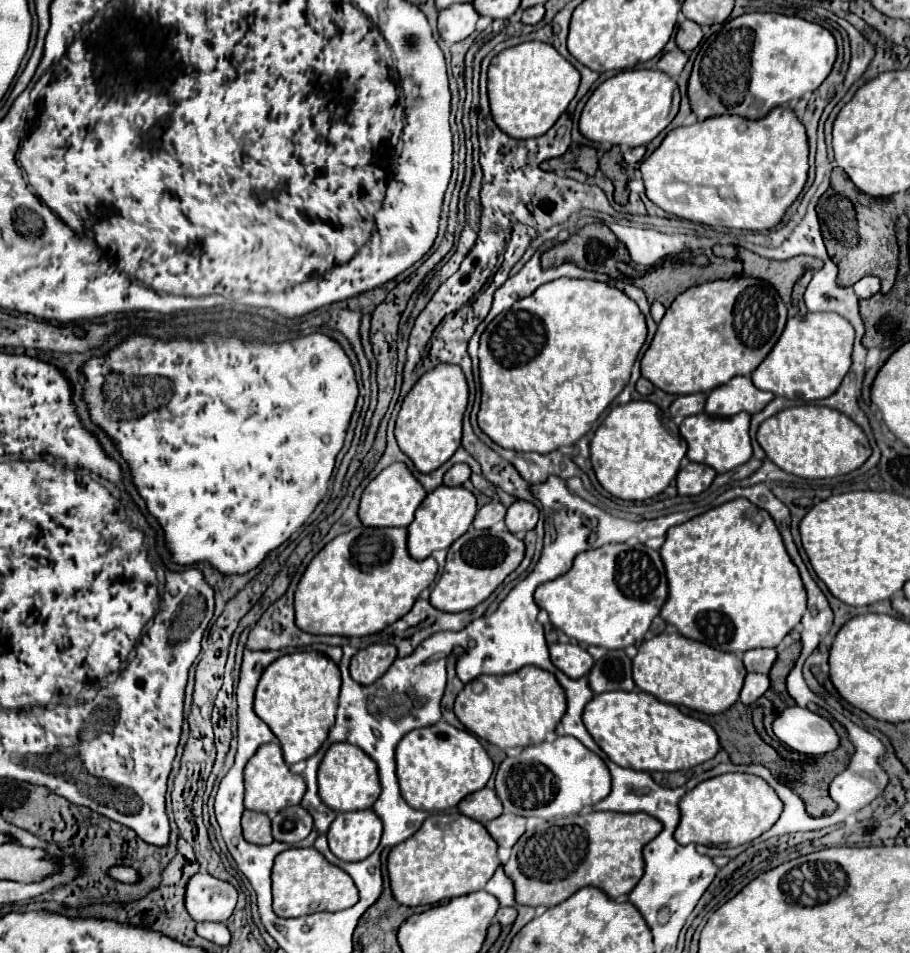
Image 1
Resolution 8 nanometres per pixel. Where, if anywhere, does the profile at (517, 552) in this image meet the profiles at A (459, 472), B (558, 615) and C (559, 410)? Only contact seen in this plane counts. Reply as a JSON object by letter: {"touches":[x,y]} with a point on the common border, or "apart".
{"A":"apart","B":"apart","C":"apart"}

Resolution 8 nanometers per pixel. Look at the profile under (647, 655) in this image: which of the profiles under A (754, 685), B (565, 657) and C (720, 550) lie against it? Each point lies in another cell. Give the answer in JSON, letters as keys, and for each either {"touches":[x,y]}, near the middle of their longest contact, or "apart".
{"A":{"touches":[741,686]},"B":"apart","C":{"touches":[708,645]}}

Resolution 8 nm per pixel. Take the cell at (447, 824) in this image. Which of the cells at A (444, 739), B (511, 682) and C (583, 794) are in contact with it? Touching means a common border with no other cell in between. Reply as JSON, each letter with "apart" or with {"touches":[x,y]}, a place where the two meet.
{"A":{"touches":[439,812]},"B":"apart","C":"apart"}

